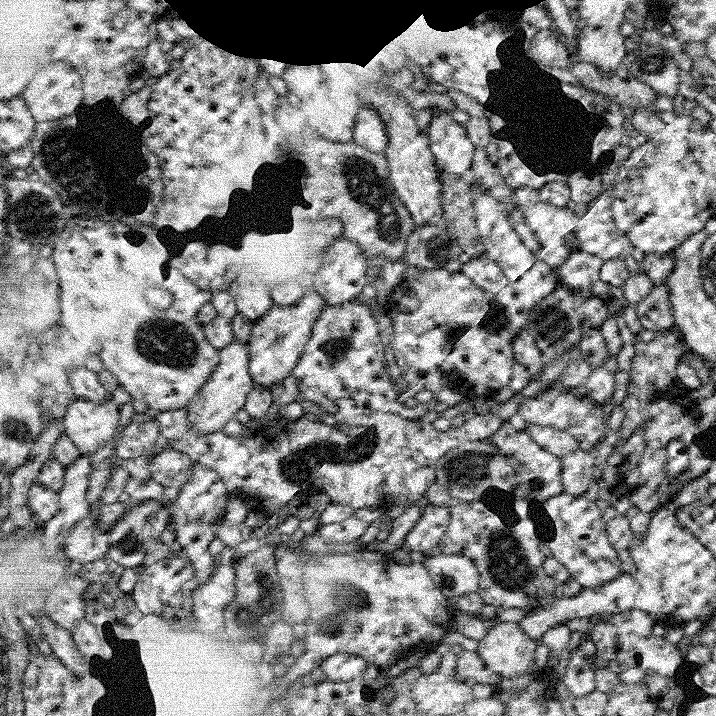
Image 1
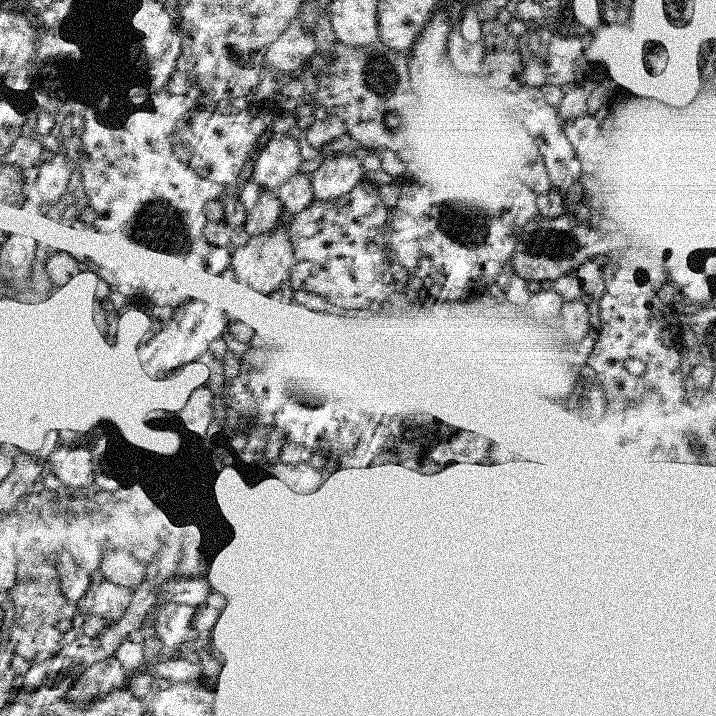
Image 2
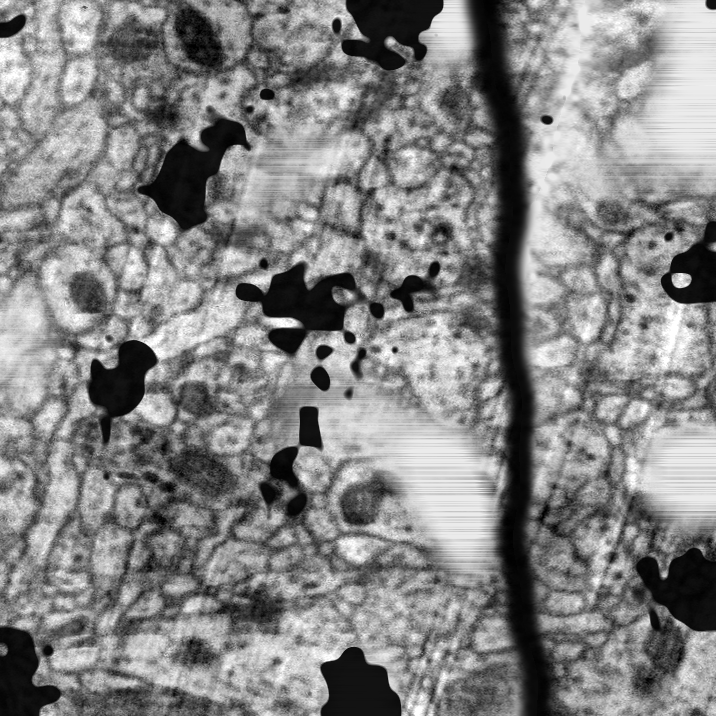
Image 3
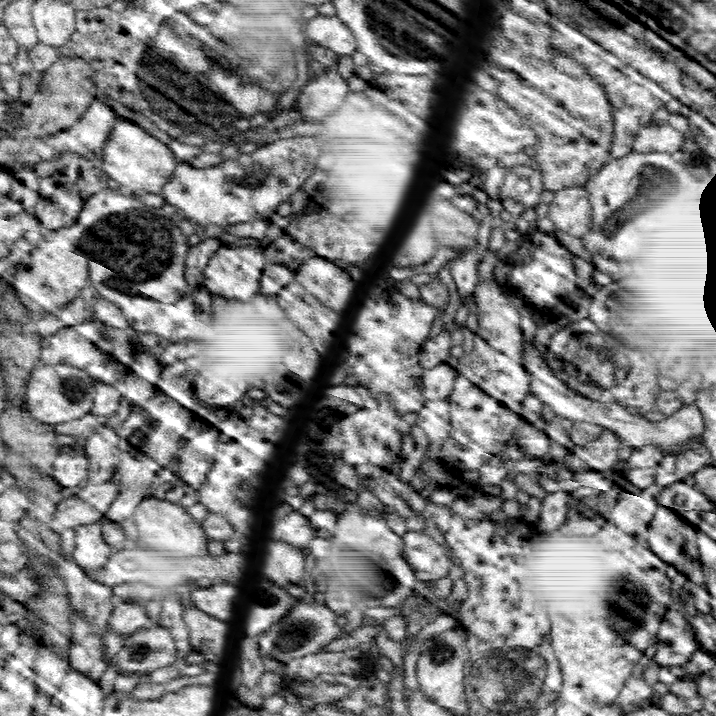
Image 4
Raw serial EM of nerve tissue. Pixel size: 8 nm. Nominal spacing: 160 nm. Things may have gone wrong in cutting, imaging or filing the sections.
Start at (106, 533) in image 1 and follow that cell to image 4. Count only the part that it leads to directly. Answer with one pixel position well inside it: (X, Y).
(168, 528)

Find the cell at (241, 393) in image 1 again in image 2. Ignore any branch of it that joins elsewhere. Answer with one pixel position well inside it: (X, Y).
(193, 329)

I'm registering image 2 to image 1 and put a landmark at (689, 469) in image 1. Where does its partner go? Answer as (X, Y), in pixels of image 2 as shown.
(658, 399)

